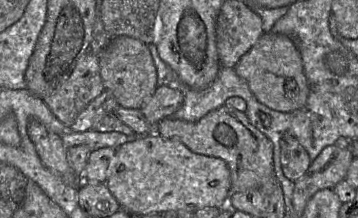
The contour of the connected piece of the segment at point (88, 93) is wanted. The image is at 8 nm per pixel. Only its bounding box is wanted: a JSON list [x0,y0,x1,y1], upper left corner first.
[42,52,105,128]

